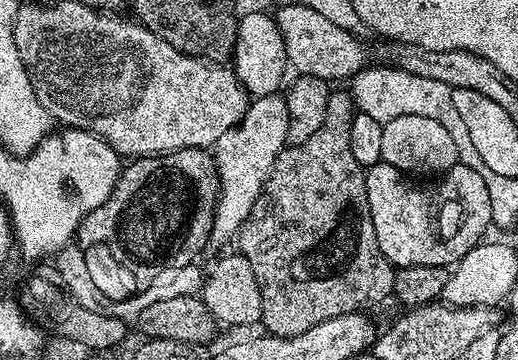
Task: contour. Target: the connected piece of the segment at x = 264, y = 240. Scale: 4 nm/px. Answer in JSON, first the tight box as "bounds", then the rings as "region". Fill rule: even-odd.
{"bounds":[237,89,396,338],"region":[[[336,89],[329,96],[329,104],[325,104],[325,118],[321,128],[305,140],[300,146],[287,146],[277,156],[277,160],[271,169],[271,175],[263,186],[261,196],[257,204],[249,212],[249,216],[243,221],[242,228],[237,235],[238,249],[247,257],[249,264],[253,264],[253,276],[257,276],[257,288],[261,288],[261,300],[263,301],[262,325],[267,325],[266,333],[277,338],[292,338],[301,332],[309,332],[317,324],[325,320],[333,320],[337,316],[346,314],[358,314],[370,311],[370,306],[378,302],[390,299],[393,294],[393,280],[396,267],[381,252],[381,244],[377,244],[377,232],[373,232],[373,216],[369,212],[369,196],[367,195],[367,176],[365,167],[353,160],[353,152],[349,148],[349,128],[353,124],[353,116],[356,113],[355,99],[346,89]]]}

